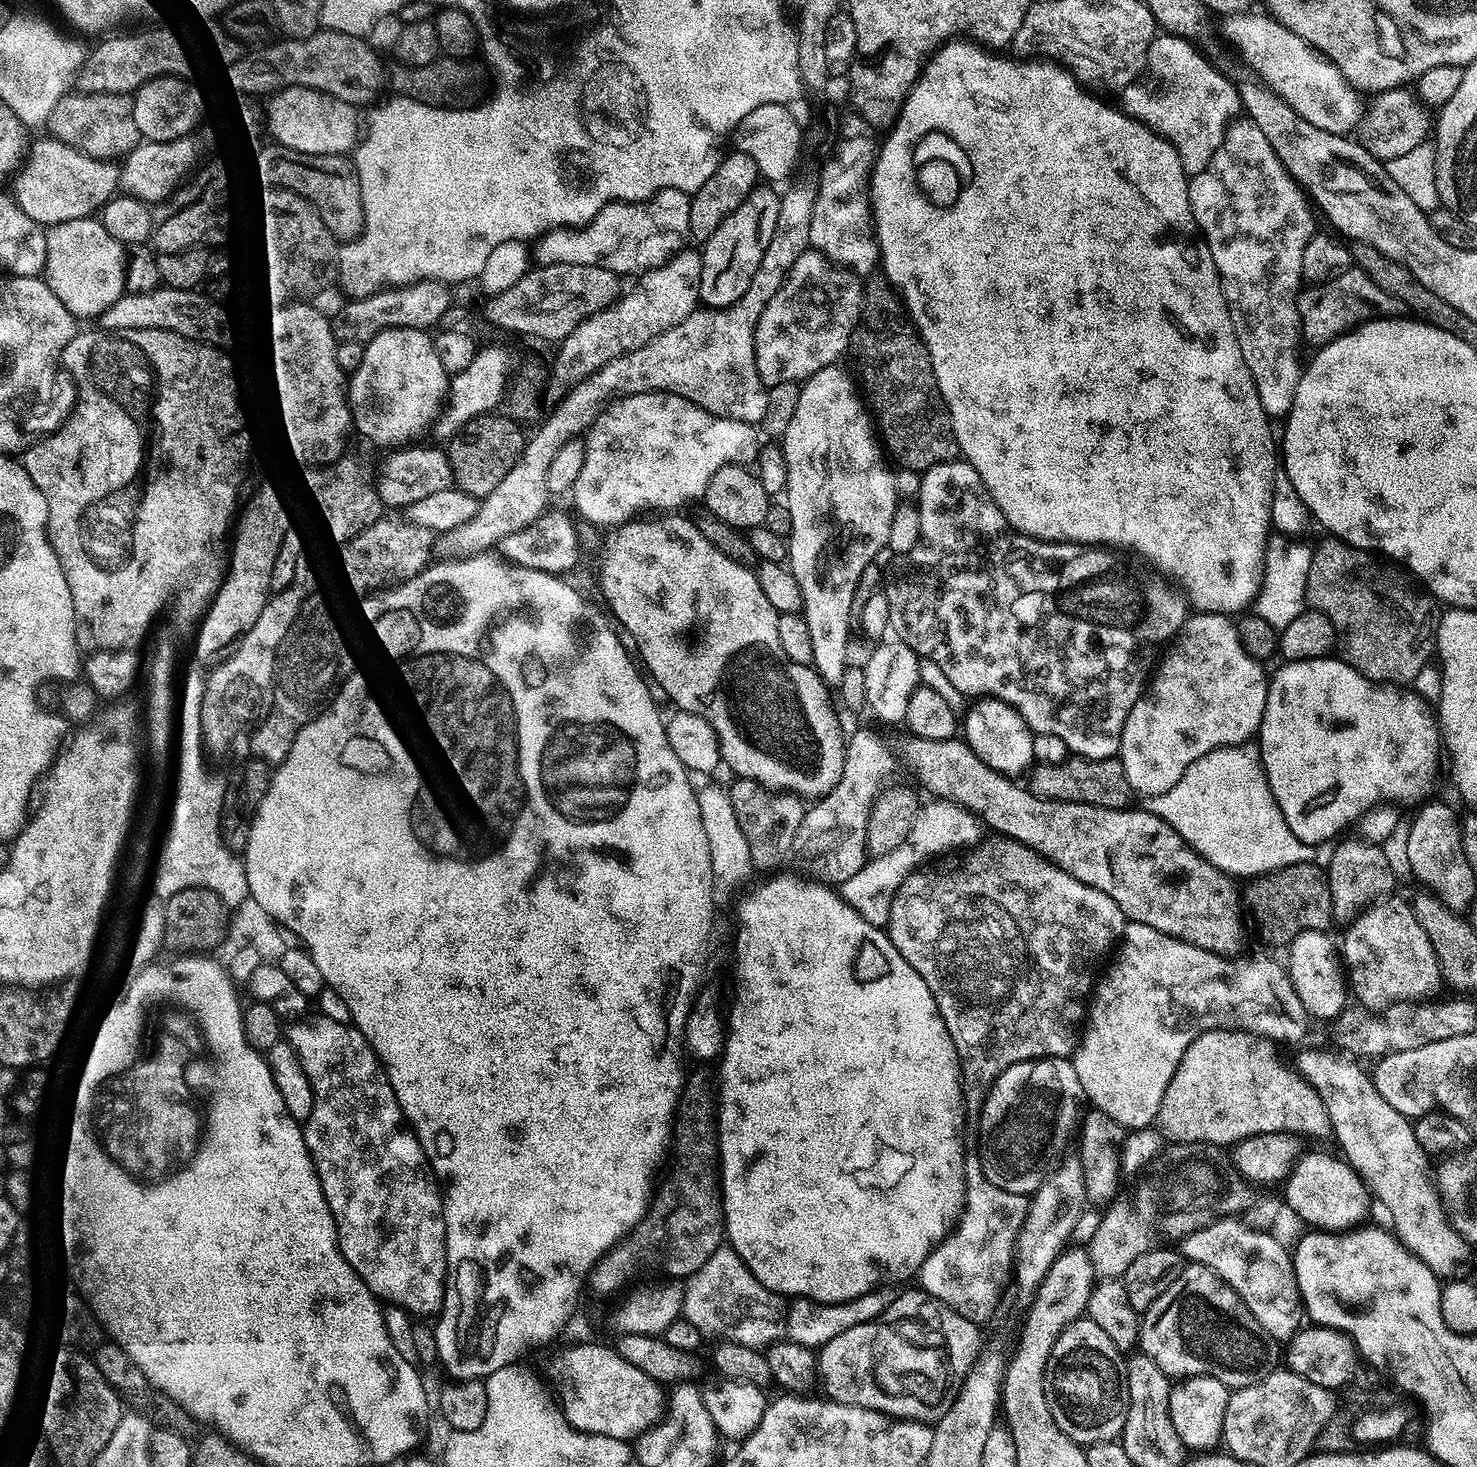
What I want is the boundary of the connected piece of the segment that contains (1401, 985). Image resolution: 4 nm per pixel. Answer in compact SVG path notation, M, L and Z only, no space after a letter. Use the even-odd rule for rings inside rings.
M1377 898L1367 905L1351 921L1353 924L1349 926L1348 933L1344 936L1344 950L1342 946L1342 964L1346 969L1346 979L1350 985L1351 995L1353 997L1356 995L1361 1005L1378 1010L1397 1002L1423 1001L1431 997L1428 995L1442 984L1439 961L1435 956L1430 938L1415 918L1411 903L1407 899L1405 901L1392 899Z

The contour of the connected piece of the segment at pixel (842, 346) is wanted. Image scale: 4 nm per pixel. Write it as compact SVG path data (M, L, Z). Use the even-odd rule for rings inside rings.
M821 252L802 253L798 262L788 271L788 279L774 294L763 311L756 327L756 365L766 386L792 384L810 379L818 370L837 363L844 351L849 351L852 334L860 323L860 310L864 307L864 290L861 277L827 260Z

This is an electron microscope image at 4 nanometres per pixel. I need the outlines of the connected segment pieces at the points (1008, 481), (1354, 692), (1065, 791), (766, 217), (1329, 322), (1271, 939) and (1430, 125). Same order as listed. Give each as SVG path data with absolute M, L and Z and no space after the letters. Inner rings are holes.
M952 38L952 39L950 39L950 40L948 40L948 41L947 41L947 42L945 42L945 43L943 43L943 44L941 44L941 45L940 45L940 47L939 47L939 48L937 48L937 49L936 49L936 51L935 51L935 52L933 52L933 53L932 53L932 55L931 55L931 56L929 56L929 57L927 57L927 60L926 60L926 63L925 63L925 65L924 65L924 67L923 67L923 68L921 68L921 69L920 69L920 76L919 76L919 78L918 78L918 79L916 79L916 83L915 83L915 84L913 84L913 86L912 86L912 89L911 89L911 90L910 90L910 91L909 91L909 92L908 92L908 96L907 96L907 98L906 98L906 99L905 99L905 100L904 100L904 103L903 103L903 104L901 104L901 106L900 106L900 110L899 110L899 112L897 112L897 113L896 113L896 118L895 118L895 121L894 121L894 123L893 123L893 124L892 124L892 125L891 125L891 128L892 128L892 127L893 127L893 128L892 128L892 133L890 133L890 134L889 134L889 136L888 136L888 137L886 137L886 138L885 138L885 140L884 140L884 145L883 145L883 144L882 144L882 143L881 143L881 144L880 144L880 145L879 145L879 148L878 148L878 155L877 155L877 158L876 158L876 163L875 163L875 164L873 164L873 166L872 166L872 174L871 174L871 177L870 177L870 183L869 183L869 185L868 185L868 187L867 187L867 189L866 189L866 192L867 192L867 195L868 195L868 196L869 196L869 197L870 197L870 211L871 211L871 213L872 213L872 218L873 218L873 221L876 221L876 222L879 222L879 223L877 223L877 224L876 224L876 225L875 225L875 228L874 228L874 235L875 235L875 237L876 237L876 244L877 244L877 245L878 245L878 246L879 246L879 247L880 247L880 259L879 259L879 263L880 263L880 264L881 264L881 265L882 265L882 276L883 276L883 279L885 279L885 280L887 280L887 281L888 281L888 283L889 283L889 285L891 285L891 287L893 287L893 288L895 288L895 289L896 289L896 291L897 291L897 293L898 293L898 295L899 295L899 297L900 297L900 299L901 299L901 301L902 301L902 303L903 303L903 305L904 305L904 310L905 310L905 312L907 312L907 314L908 314L908 318L909 318L909 320L911 320L911 321L912 321L912 323L913 323L913 324L915 324L915 325L916 325L916 330L917 330L917 332L919 332L919 334L920 334L920 341L921 341L921 342L923 342L923 344L925 344L925 346L926 346L926 347L927 347L927 348L928 348L928 352L929 352L929 353L930 353L930 354L931 354L931 359L932 359L932 360L936 360L936 377L938 377L938 379L939 379L939 385L938 385L938 390L939 390L939 391L940 391L940 397L941 397L941 398L942 398L942 399L943 399L943 400L944 400L944 404L945 404L945 405L946 405L946 407L947 407L947 408L948 408L948 412L949 412L949 413L950 413L950 415L951 415L951 416L952 416L952 425L953 425L953 426L954 426L954 434L955 434L955 435L956 435L956 437L957 437L957 438L958 438L958 446L959 446L959 447L960 447L960 456L961 456L961 457L963 457L963 459L964 459L964 460L965 460L965 461L966 461L966 463L967 463L967 464L969 464L969 465L970 465L970 466L974 466L974 470L978 470L978 474L979 474L979 475L980 475L980 477L981 477L981 478L982 478L982 482L984 482L984 483L985 483L985 488L986 488L986 490L988 490L988 491L989 491L989 493L990 493L990 494L991 494L991 496L992 496L992 498L993 498L993 500L994 500L994 502L995 502L995 503L996 503L996 504L997 504L997 506L998 506L998 508L999 508L999 509L1000 509L1000 511L1001 511L1001 512L1002 512L1002 514L1003 514L1003 515L1004 515L1004 524L1005 524L1005 525L1007 525L1007 527L1008 527L1008 528L1009 528L1009 529L1012 529L1012 530L1015 530L1015 531L1018 531L1018 532L1023 532L1023 533L1024 533L1024 535L1025 535L1025 536L1032 536L1032 537L1034 537L1034 538L1035 538L1035 539L1036 539L1036 540L1059 540L1059 541L1064 541L1064 542L1067 542L1067 543L1069 543L1069 544L1091 544L1091 545L1093 545L1093 546L1117 546L1117 545L1116 545L1116 544L1121 544L1121 546L1122 546L1122 547L1124 547L1124 548L1128 548L1128 549L1124 549L1124 550L1131 550L1131 551L1132 551L1132 552L1133 552L1133 553L1135 553L1135 555L1136 555L1136 556L1137 556L1137 557L1140 557L1140 558L1143 558L1143 559L1144 559L1144 560L1145 560L1145 561L1148 561L1148 562L1151 562L1151 563L1152 563L1152 564L1153 564L1153 565L1155 565L1155 567L1156 567L1156 568L1157 568L1157 569L1159 569L1159 571L1160 571L1160 572L1161 572L1161 573L1163 573L1163 575L1164 575L1164 576L1165 576L1165 577L1168 577L1168 578L1171 578L1171 579L1172 579L1172 580L1173 580L1173 581L1176 581L1176 580L1180 580L1180 581L1176 581L1176 582L1178 582L1178 584L1179 584L1179 587L1180 587L1180 588L1181 588L1181 589L1184 589L1184 590L1185 590L1185 591L1186 591L1186 594L1187 594L1187 597L1188 597L1188 598L1189 598L1189 599L1190 599L1190 604L1191 604L1191 607L1192 607L1192 608L1193 608L1193 609L1195 609L1195 611L1196 611L1196 612L1222 612L1222 613L1225 613L1225 614L1238 614L1238 613L1241 613L1241 612L1242 612L1242 611L1243 611L1243 609L1241 609L1241 608L1242 608L1242 606L1243 606L1243 605L1244 605L1244 604L1245 604L1245 603L1246 603L1246 602L1248 602L1248 603L1251 603L1251 602L1252 602L1252 601L1255 601L1255 599L1256 599L1256 594L1257 594L1257 590L1258 590L1258 587L1259 587L1259 586L1260 586L1260 579L1261 579L1261 568L1262 568L1262 567L1263 567L1263 565L1264 565L1264 552L1265 552L1265 545L1266 545L1266 543L1267 543L1267 540L1268 540L1268 538L1269 538L1269 536L1270 536L1270 525L1271 525L1271 522L1272 522L1272 520L1271 520L1271 496L1272 496L1272 482L1273 482L1273 480L1274 480L1274 478L1275 478L1275 476L1276 476L1276 473L1277 473L1277 471L1278 471L1278 448L1277 448L1277 445L1276 445L1276 448L1275 448L1275 446L1274 446L1274 445L1272 445L1272 432L1271 432L1271 430L1270 430L1270 429L1268 429L1268 424L1270 424L1270 418L1269 418L1269 417L1268 417L1268 416L1267 416L1267 415L1265 415L1265 413L1264 413L1264 408L1263 408L1263 407L1262 407L1262 406L1261 406L1261 404L1260 404L1260 399L1259 399L1259 398L1258 398L1258 397L1257 397L1257 396L1256 396L1256 387L1255 387L1255 386L1254 386L1254 384L1253 384L1253 382L1252 382L1252 376L1251 376L1251 375L1249 375L1249 373L1248 373L1248 370L1247 370L1247 368L1245 368L1245 366L1244 366L1244 360L1243 360L1243 358L1242 358L1242 357L1240 357L1240 347L1238 347L1238 345L1237 345L1237 344L1236 344L1236 335L1235 335L1235 334L1234 334L1234 332L1233 332L1233 330L1232 330L1232 323L1231 323L1231 322L1230 322L1230 320L1229 320L1229 314L1228 314L1228 304L1227 304L1227 302L1225 302L1225 300L1224 300L1224 295L1223 295L1223 294L1222 294L1222 290L1221 290L1221 289L1220 289L1220 274L1219 274L1219 272L1217 272L1217 270L1216 270L1216 267L1215 267L1215 266L1214 266L1214 258L1213 258L1213 257L1212 257L1212 255L1211 255L1211 254L1210 254L1210 250L1209 250L1209 249L1208 249L1208 241L1207 241L1207 240L1205 240L1205 239L1204 239L1204 237L1203 237L1203 235L1202 235L1202 233L1201 233L1201 231L1200 231L1200 229L1199 229L1199 228L1197 228L1197 227L1196 227L1196 219L1195 219L1195 218L1194 218L1194 214L1193 214L1193 213L1192 213L1192 211L1191 211L1191 210L1190 210L1190 198L1189 198L1189 197L1188 197L1188 181L1189 181L1189 179L1190 179L1190 177L1189 177L1189 176L1188 176L1188 175L1187 175L1187 174L1186 174L1186 173L1184 173L1184 167L1183 167L1183 166L1182 166L1182 158L1181 158L1181 157L1180 157L1180 155L1179 155L1179 154L1178 154L1178 150L1174 150L1174 146L1173 146L1173 145L1172 145L1172 144L1171 144L1171 143L1170 143L1170 142L1169 142L1169 141L1168 141L1168 140L1166 140L1166 139L1164 139L1164 137L1162 137L1162 136L1159 136L1159 135L1158 135L1158 133L1157 133L1157 132L1156 132L1156 131L1154 131L1154 129L1153 129L1153 128L1148 128L1148 127L1147 127L1147 126L1145 126L1145 125L1144 125L1144 123L1143 123L1143 122L1142 122L1142 121L1141 121L1141 120L1135 120L1135 118L1133 118L1133 117L1132 117L1132 116L1129 116L1129 115L1128 115L1128 113L1127 113L1127 112L1125 112L1125 111L1123 111L1123 110L1121 110L1121 109L1120 109L1120 108L1119 108L1119 107L1116 107L1116 108L1117 108L1117 109L1116 109L1116 108L1111 108L1111 106L1110 106L1110 105L1108 105L1108 104L1107 104L1107 102L1106 102L1106 101L1104 101L1104 100L1099 100L1099 98L1098 98L1098 97L1096 97L1096 96L1095 96L1095 94L1097 94L1097 93L1096 93L1096 92L1095 92L1095 91L1092 91L1092 90L1089 90L1089 89L1088 89L1088 88L1087 88L1087 87L1085 87L1085 85L1083 85L1083 84L1081 84L1081 83L1080 83L1080 81L1079 81L1079 79L1077 79L1077 77L1076 77L1076 76L1075 76L1075 75L1073 75L1073 77L1072 77L1072 76L1071 76L1071 74L1070 74L1070 73L1068 73L1068 72L1071 72L1071 71L1069 71L1069 69L1068 69L1068 68L1067 68L1067 67L1065 67L1065 65L1064 65L1064 64L1063 64L1063 63L1060 63L1060 62L1053 62L1053 61L1052 61L1052 60L1051 60L1051 59L1048 59L1048 58L1036 58L1036 59L1038 59L1038 60L1030 60L1030 59L1034 59L1034 58L1016 58L1016 59L1020 59L1020 60L1011 60L1011 58L1010 58L1010 57L1008 57L1008 56L1000 56L1000 55L1004 55L1004 54L997 54L997 53L996 53L996 52L995 52L995 51L992 51L992 50L989 50L989 49L988 49L988 48L987 48L987 47L984 47L984 46L981 46L981 45L980 45L980 44L979 44L979 43L976 43L976 42L973 42L973 41L972 41L972 40L971 40L971 39L968 39L968 38ZM924 128L948 128L948 132L956 132L956 140L960 140L960 144L964 144L964 148L968 148L968 156L972 156L972 164L976 164L976 184L972 184L972 188L968 188L968 192L964 192L964 196L963 196L963 198L962 198L962 199L960 199L960 204L956 204L956 208L952 208L952 209L951 209L951 210L937 210L937 209L936 209L936 208L931 208L931 206L930 206L930 205L929 205L929 204L927 204L927 203L926 203L926 202L925 202L925 200L924 200L924 199L922 199L922 193L920 193L920 192L919 192L919 191L918 191L918 186L917 186L917 185L916 185L916 184L912 184L912 168L908 168L908 148L904 148L904 144L908 144L908 140L904 140L904 136L920 136L920 132L924 132Z
M1314 658L1313 660L1289 660L1281 663L1281 668L1271 673L1266 694L1266 706L1264 717L1260 723L1258 733L1258 751L1260 764L1264 767L1266 782L1274 796L1274 802L1278 804L1278 810L1282 812L1282 818L1290 826L1290 830L1302 842L1319 846L1323 840L1335 841L1341 835L1347 824L1355 825L1360 817L1368 809L1375 807L1381 801L1401 802L1400 800L1416 800L1420 802L1432 788L1436 780L1436 767L1442 764L1442 737L1437 717L1415 696L1412 690L1401 690L1396 686L1385 686L1367 680L1362 674L1358 674L1345 660L1339 658Z
M1067 758L1057 764L1037 763L1027 773L1026 779L1028 791L1043 800L1078 802L1099 808L1122 808L1129 803L1128 796L1133 795L1132 788L1126 782L1126 770L1119 758L1110 760Z
M757 186L756 189L703 241L704 269L700 279L700 298L709 308L728 308L741 300L754 282L754 273L762 266L762 254L774 238L774 226L778 226L781 193L772 186Z
M1359 270L1342 274L1338 278L1329 280L1327 284L1313 287L1311 290L1313 292L1304 290L1299 293L1296 310L1300 315L1303 339L1305 341L1308 339L1312 343L1312 346L1328 344L1335 336L1339 336L1341 332L1353 328L1365 320L1371 320L1373 318L1400 318L1406 312L1401 300L1394 298L1390 294L1386 294L1386 290L1382 290L1366 273Z
M1315 863L1295 864L1286 866L1277 872L1249 879L1240 894L1241 903L1252 912L1255 920L1260 923L1263 938L1274 946L1287 947L1300 932L1320 931L1331 929L1334 913L1332 910L1332 895L1328 889L1325 873L1315 868Z
M1401 86L1379 93L1358 125L1359 143L1377 160L1387 162L1402 154L1410 154L1414 146L1425 143L1434 128L1434 120L1425 101L1411 87Z

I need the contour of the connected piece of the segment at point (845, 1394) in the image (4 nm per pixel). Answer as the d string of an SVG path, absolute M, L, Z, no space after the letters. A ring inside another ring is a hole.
M915 1290L916 1292L906 1292L894 1299L887 1305L887 1308L875 1320L862 1322L860 1325L852 1326L848 1330L842 1331L837 1337L831 1338L826 1342L818 1352L818 1384L824 1387L823 1395L829 1400L838 1402L839 1404L849 1404L850 1406L862 1406L870 1410L878 1410L884 1412L887 1416L898 1416L910 1420L922 1420L925 1422L935 1422L940 1420L950 1410L950 1406L954 1406L954 1398L958 1398L958 1394L962 1390L963 1382L967 1375L970 1374L971 1368L974 1366L976 1356L982 1347L982 1339L980 1340L981 1329L972 1320L962 1318L962 1314L958 1314L954 1310L950 1310L950 1306L946 1306L942 1302L938 1302L938 1298L934 1298L929 1292L923 1290Z

